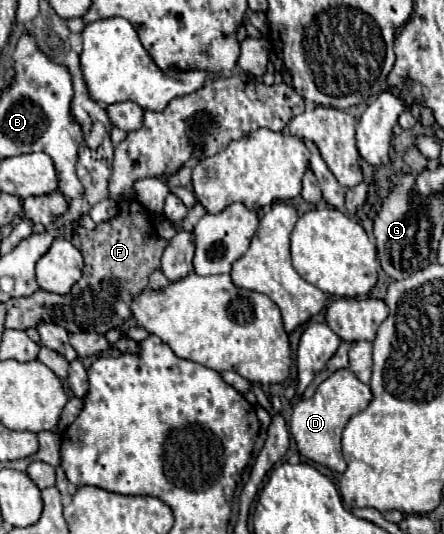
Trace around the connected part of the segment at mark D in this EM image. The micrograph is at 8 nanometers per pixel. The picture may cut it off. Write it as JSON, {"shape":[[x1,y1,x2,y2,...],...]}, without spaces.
{"shape":[[338,369,336,373,332,373,324,383,320,383,314,397,300,399,294,405,292,419,290,419,290,433,296,439,298,451,304,457,308,457,316,463,322,463,336,473,344,473,346,461,344,461,342,445,340,445,342,431,344,431,348,419,354,417,356,413,364,411,370,401,372,401,370,387,366,383,362,383,350,369]]}

